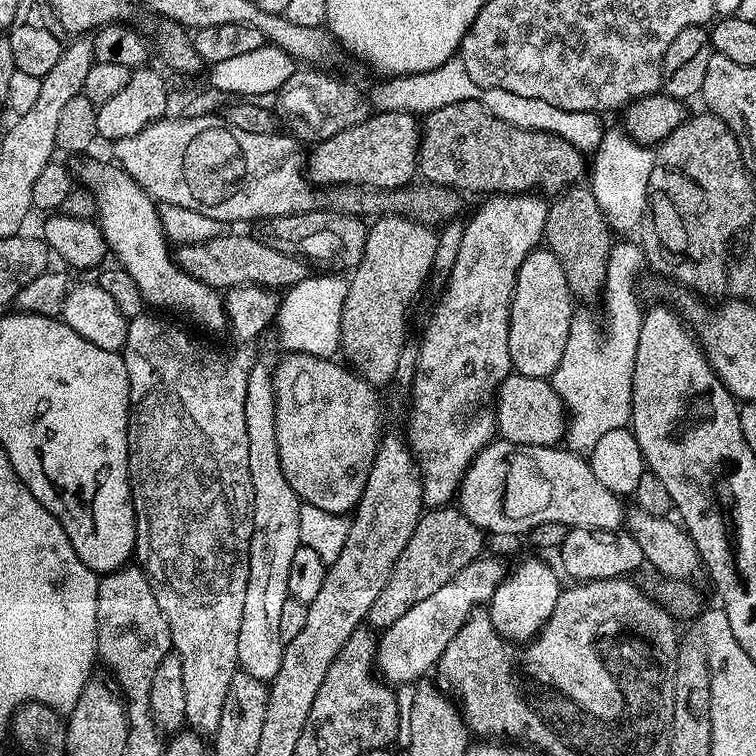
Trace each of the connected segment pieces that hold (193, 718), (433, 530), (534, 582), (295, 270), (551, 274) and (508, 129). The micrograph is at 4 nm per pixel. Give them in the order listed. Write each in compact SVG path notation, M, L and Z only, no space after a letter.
M160 314L131 317L128 334L122 349L124 365L128 371L128 481L132 487L132 505L136 515L136 550L134 560L148 573L154 598L166 614L166 626L170 626L170 638L175 655L182 662L182 683L186 686L187 723L201 734L215 734L218 720L222 718L222 702L226 702L226 690L230 690L230 678L238 670L238 630L242 626L242 602L246 602L248 581L248 555L252 537L252 487L250 486L250 438L246 434L246 382L248 368L231 360L216 348L207 348L195 340L184 328L171 324Z
M436 506L425 511L420 517L418 526L414 526L414 534L410 534L410 542L406 542L406 550L398 554L398 562L394 562L394 570L390 570L390 578L386 586L382 586L382 594L374 598L374 606L370 606L367 623L373 629L389 628L410 606L418 606L422 598L430 598L434 590L446 586L465 568L471 560L481 555L480 547L486 539L485 533L456 506Z
M524 560L513 572L511 569L505 575L490 601L490 615L498 634L513 642L528 642L544 631L545 624L558 606L562 591L561 577L553 568L544 560Z
M221 234L206 242L182 244L175 249L174 259L186 274L217 290L227 290L239 284L261 284L269 290L287 290L310 275L307 260L266 246L255 234Z
M541 246L535 252L531 252L522 262L518 270L518 278L512 295L510 306L510 330L508 331L508 345L510 346L510 358L513 369L519 375L529 376L543 380L551 377L551 372L561 371L564 364L564 351L566 350L566 338L570 334L570 326L574 319L574 297L570 286L566 282L566 270L562 270L562 262L547 247Z
M479 100L456 102L429 112L422 120L420 133L420 153L416 159L419 175L425 176L427 183L464 192L484 192L483 194L507 194L526 192L529 194L559 194L565 188L573 187L586 176L585 153L581 152L562 137L554 133L540 132L538 129L523 129L502 121Z

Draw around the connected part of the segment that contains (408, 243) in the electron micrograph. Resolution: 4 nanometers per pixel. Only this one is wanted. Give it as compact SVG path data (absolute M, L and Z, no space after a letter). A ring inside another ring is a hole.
M384 214L371 221L364 257L360 259L348 280L346 306L342 306L340 335L343 355L352 356L356 363L355 371L370 384L383 386L388 379L391 381L396 375L398 358L406 348L404 331L408 328L408 307L411 306L412 299L419 294L420 287L427 282L428 275L432 272L432 263L436 260L436 251L440 248L440 240L432 228L435 227L403 214Z

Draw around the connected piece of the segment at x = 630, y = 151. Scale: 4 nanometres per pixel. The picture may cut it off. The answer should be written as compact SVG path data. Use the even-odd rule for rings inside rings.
M621 127L605 129L603 138L593 153L588 186L598 202L608 227L613 233L637 231L648 209L648 188L655 151L632 138Z

